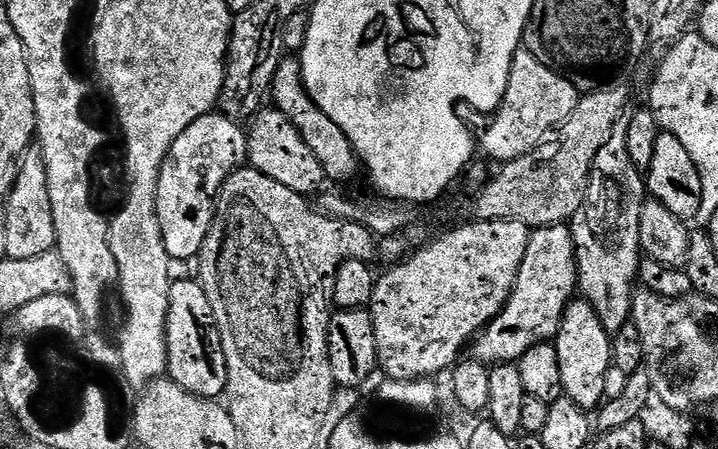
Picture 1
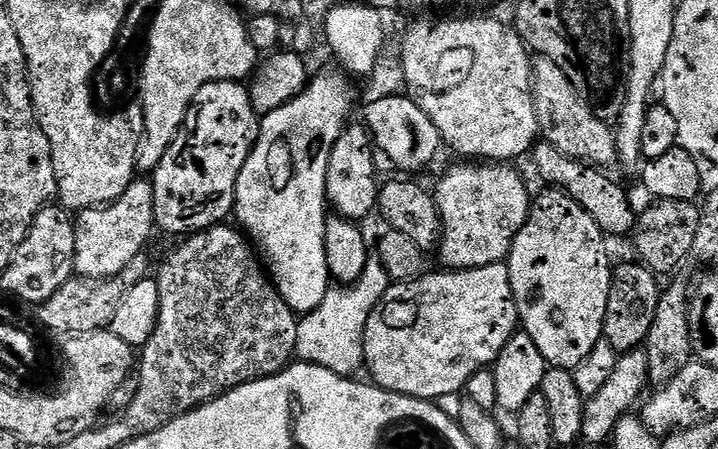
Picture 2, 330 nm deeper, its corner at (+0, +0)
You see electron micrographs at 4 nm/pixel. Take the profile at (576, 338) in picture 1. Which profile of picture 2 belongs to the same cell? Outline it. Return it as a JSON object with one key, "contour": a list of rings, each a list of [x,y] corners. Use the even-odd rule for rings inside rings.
{"contour":[[[559,190],[544,191],[548,192],[542,193],[537,200],[535,197],[531,201],[526,222],[522,226],[522,230],[518,230],[518,234],[514,238],[506,263],[508,273],[510,274],[510,286],[514,290],[514,302],[520,315],[522,330],[526,334],[530,334],[530,338],[534,338],[534,346],[538,346],[538,350],[542,350],[542,358],[545,365],[573,370],[579,367],[583,360],[587,358],[590,352],[594,350],[595,344],[604,335],[604,319],[606,318],[607,298],[610,297],[614,264],[608,261],[608,248],[604,245],[606,237],[604,231],[598,226],[598,222],[594,222],[594,218],[590,218],[590,214],[586,214],[586,210],[582,210],[582,206],[578,206],[578,202],[574,202],[574,198],[570,198],[566,193]]]}

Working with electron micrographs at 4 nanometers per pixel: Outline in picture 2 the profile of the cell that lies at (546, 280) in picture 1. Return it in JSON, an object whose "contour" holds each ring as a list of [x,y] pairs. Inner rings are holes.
{"contour":[[[507,263],[491,264],[481,268],[465,268],[463,270],[439,270],[440,272],[429,271],[419,276],[417,280],[411,280],[408,284],[393,283],[386,290],[380,307],[374,309],[366,322],[364,331],[364,363],[363,367],[368,368],[371,383],[378,388],[385,388],[387,392],[397,392],[403,396],[413,396],[419,400],[431,400],[433,402],[443,401],[443,396],[452,396],[456,391],[467,389],[470,378],[478,374],[478,370],[495,365],[498,354],[510,342],[510,338],[518,331],[520,315],[514,302],[514,290],[510,286],[510,274]]]}

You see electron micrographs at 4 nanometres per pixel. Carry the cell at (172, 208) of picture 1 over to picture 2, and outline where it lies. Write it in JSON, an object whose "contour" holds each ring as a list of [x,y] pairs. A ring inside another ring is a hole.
{"contour":[[[235,80],[210,82],[198,90],[194,102],[188,107],[188,117],[180,127],[180,133],[166,150],[161,164],[151,173],[150,181],[154,196],[155,227],[161,232],[173,232],[183,237],[195,234],[205,228],[214,228],[225,223],[227,216],[233,215],[236,206],[238,174],[246,166],[246,158],[251,154],[260,133],[261,117],[256,115],[251,105],[251,94],[243,83]]]}

